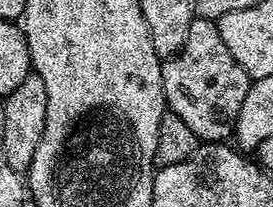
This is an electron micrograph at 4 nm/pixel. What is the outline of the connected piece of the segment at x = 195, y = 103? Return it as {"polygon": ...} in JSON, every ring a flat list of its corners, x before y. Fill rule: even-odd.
{"polygon":[[196,17,189,25,189,37,185,37,185,45,177,55,162,60,163,92,167,98,167,107,204,143,222,143,232,138,235,122,241,113,241,104,245,102,245,93,249,93,252,79,247,76,245,69,233,61,233,53,221,41,219,25,214,19]]}

